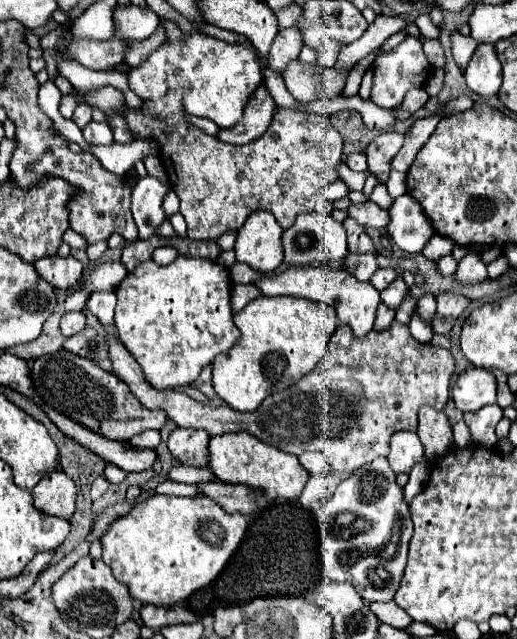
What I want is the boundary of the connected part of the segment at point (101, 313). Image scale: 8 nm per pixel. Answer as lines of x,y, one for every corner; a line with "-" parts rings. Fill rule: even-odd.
114,292
90,294
86,306
88,306
88,312
92,312
102,324
112,324
114,322
114,308
116,308
116,294

